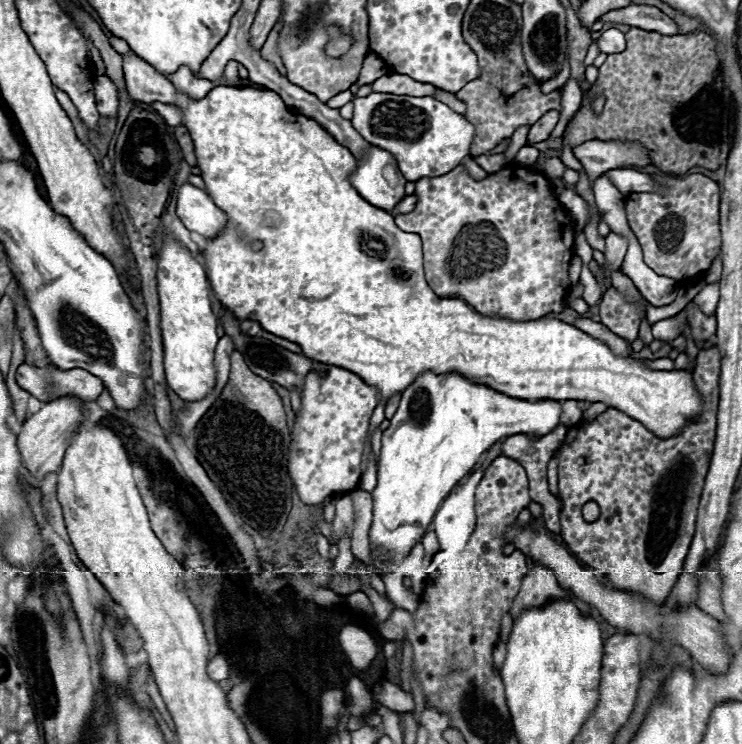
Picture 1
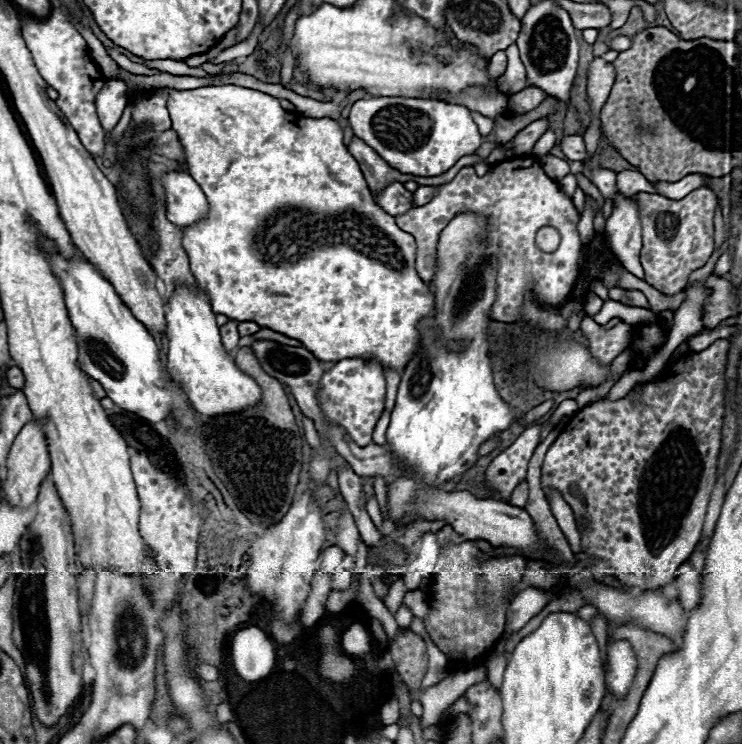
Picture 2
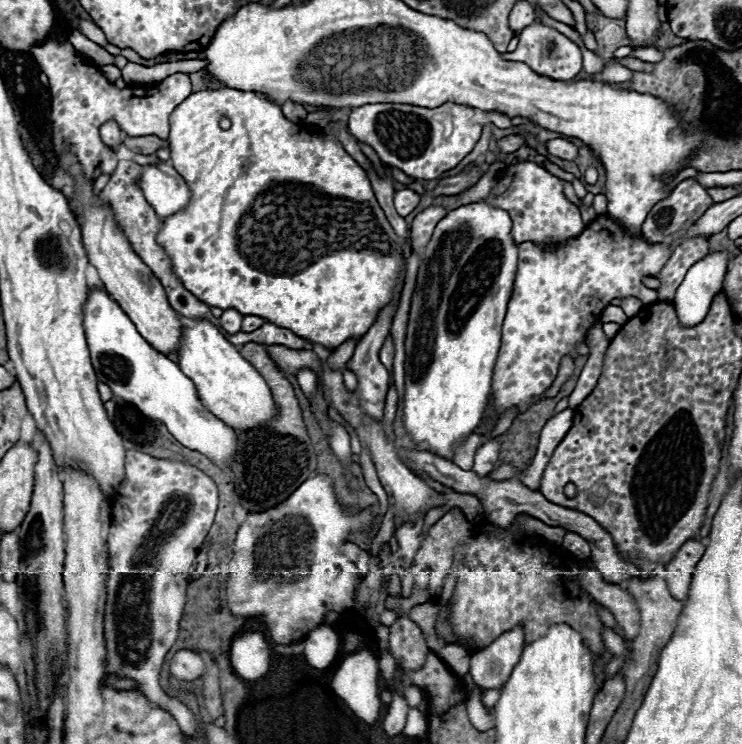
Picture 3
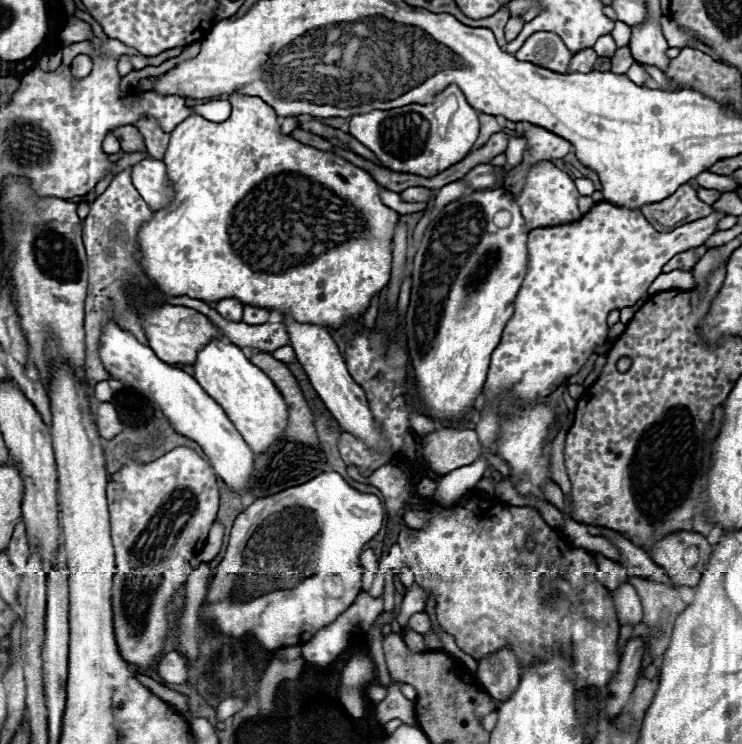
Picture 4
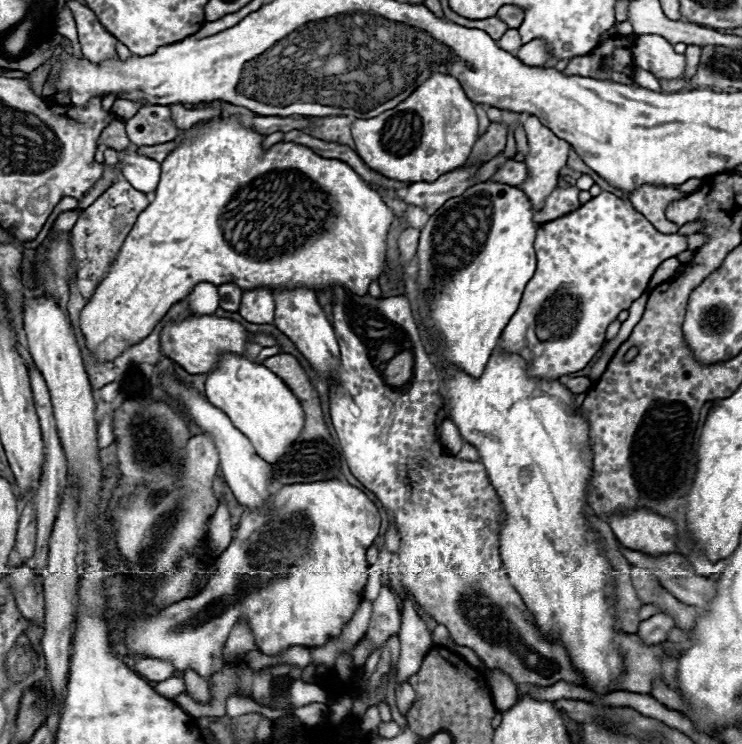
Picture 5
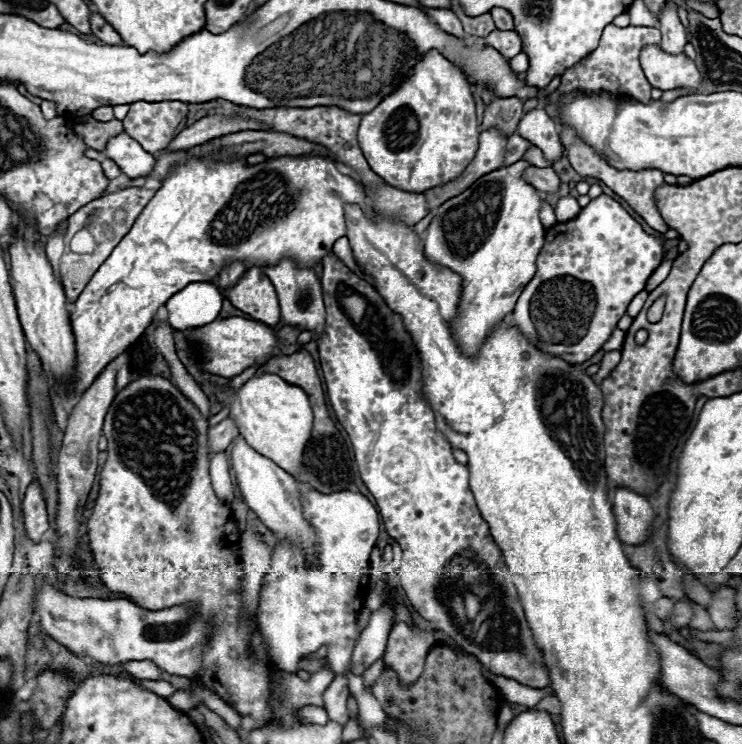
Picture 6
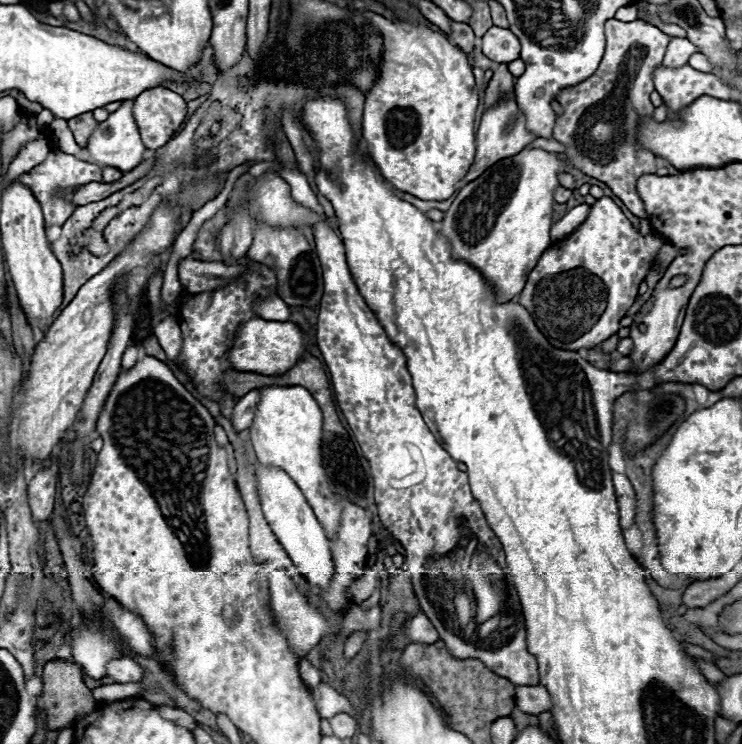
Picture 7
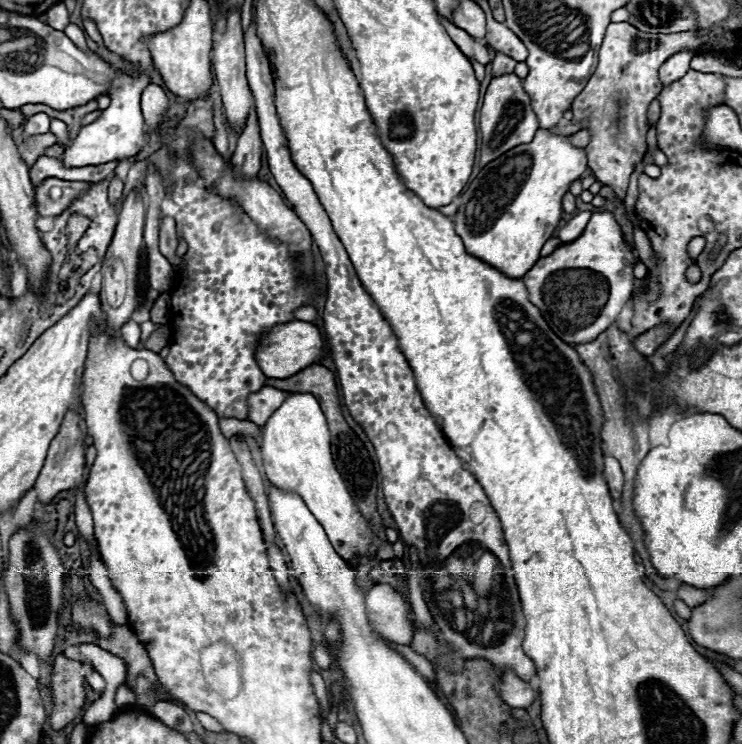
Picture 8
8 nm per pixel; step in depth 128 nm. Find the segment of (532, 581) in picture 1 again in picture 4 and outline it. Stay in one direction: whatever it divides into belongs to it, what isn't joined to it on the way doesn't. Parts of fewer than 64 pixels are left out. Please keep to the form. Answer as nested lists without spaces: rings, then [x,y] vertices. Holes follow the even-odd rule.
[[[500,648],[478,660],[478,680],[484,690],[496,700],[506,700],[520,680],[520,666],[512,648]]]

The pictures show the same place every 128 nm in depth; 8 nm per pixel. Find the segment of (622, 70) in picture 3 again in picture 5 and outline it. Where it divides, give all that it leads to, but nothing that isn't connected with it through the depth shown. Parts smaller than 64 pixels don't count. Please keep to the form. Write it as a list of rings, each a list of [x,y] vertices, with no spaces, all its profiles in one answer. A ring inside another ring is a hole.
[[[634,68],[634,82],[636,82],[638,86],[644,86],[644,88],[650,88],[650,90],[660,92],[660,84],[658,84],[658,80],[656,80],[654,74],[648,72],[648,70]]]

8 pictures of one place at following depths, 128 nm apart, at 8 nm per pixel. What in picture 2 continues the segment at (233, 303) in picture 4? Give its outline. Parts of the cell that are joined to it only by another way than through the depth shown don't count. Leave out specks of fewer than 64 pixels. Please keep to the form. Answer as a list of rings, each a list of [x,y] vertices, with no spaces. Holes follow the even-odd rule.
[[[228,320],[228,322],[220,328],[220,334],[222,334],[222,344],[224,344],[226,352],[232,352],[232,350],[238,346],[240,336],[238,336],[238,328],[236,328],[236,326],[238,326],[238,324],[236,324],[234,320]]]

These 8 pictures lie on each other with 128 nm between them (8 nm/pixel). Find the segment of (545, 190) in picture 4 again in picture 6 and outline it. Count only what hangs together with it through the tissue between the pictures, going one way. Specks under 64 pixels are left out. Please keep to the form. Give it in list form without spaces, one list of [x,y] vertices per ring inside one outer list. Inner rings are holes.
[[[562,196],[562,198],[558,198],[558,204],[556,204],[556,208],[554,208],[558,222],[568,222],[568,220],[576,218],[580,210],[582,210],[582,208],[578,206],[576,198],[572,198],[572,196]]]

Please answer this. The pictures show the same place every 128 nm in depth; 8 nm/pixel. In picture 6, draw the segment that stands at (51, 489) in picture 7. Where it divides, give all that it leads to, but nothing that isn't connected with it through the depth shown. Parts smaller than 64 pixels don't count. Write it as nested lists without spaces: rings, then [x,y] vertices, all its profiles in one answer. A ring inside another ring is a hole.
[[[38,482],[28,486],[26,498],[24,498],[24,504],[22,504],[22,512],[24,512],[26,536],[32,542],[40,542],[40,536],[48,528],[48,514],[46,514],[46,502],[44,502],[44,496],[42,496],[42,488],[40,488]]]

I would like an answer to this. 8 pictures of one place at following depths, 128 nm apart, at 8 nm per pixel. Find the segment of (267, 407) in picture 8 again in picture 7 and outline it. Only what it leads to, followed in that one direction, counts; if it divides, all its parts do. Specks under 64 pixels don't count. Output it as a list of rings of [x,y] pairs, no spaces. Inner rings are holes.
[[[252,390],[252,392],[248,392],[246,396],[242,396],[238,402],[236,402],[236,406],[234,406],[234,410],[232,410],[232,414],[230,414],[230,424],[232,424],[232,428],[236,430],[236,432],[242,432],[242,430],[246,430],[246,428],[250,428],[250,424],[252,424],[252,408],[258,404],[258,396],[256,396],[256,390]]]

